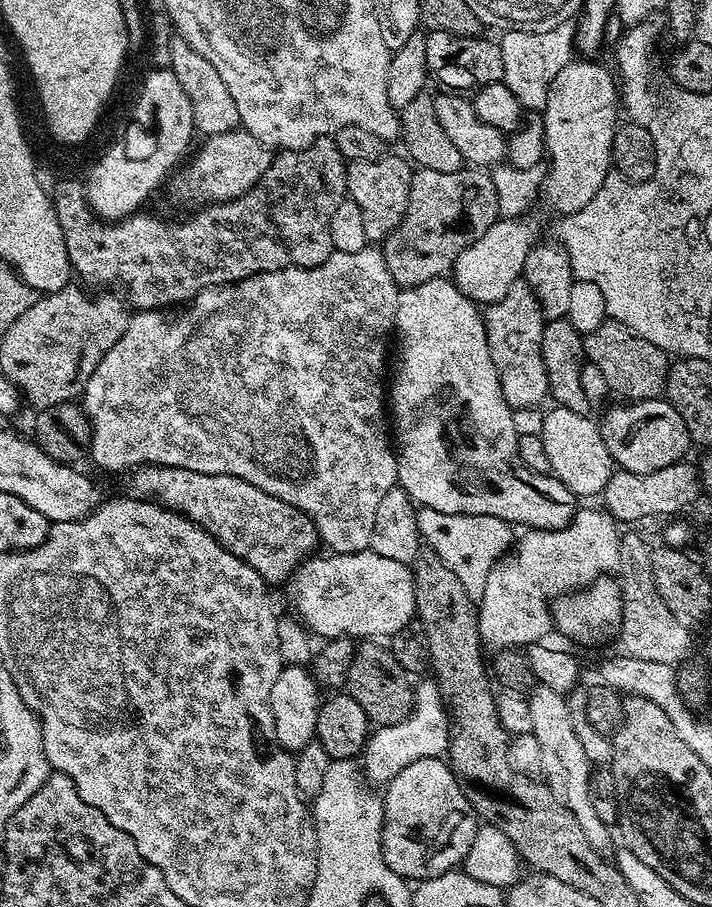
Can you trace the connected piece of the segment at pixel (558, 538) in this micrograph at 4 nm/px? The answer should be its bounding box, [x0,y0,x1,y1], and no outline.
[478,507,622,654]

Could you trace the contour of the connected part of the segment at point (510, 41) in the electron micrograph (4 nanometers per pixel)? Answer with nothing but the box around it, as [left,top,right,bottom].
[499,23,574,110]

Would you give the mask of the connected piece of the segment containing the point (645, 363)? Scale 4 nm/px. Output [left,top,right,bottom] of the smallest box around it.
[582,320,667,401]

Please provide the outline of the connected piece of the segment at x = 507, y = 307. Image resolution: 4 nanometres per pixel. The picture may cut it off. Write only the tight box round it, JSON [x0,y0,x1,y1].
[483,286,549,410]

